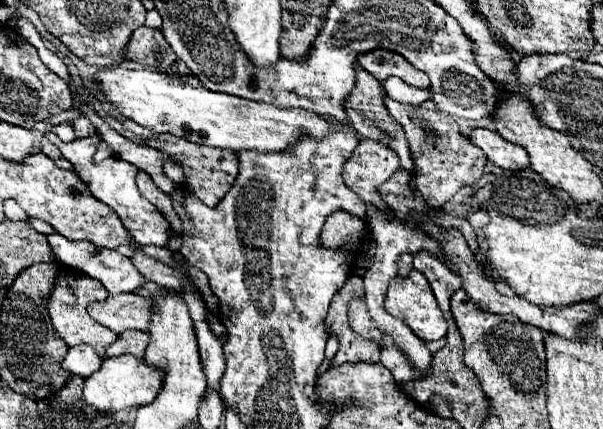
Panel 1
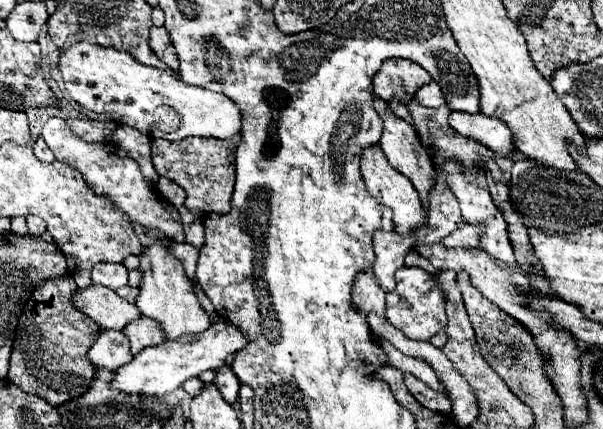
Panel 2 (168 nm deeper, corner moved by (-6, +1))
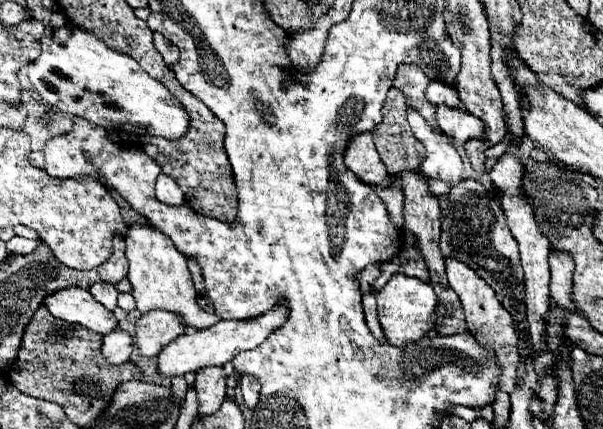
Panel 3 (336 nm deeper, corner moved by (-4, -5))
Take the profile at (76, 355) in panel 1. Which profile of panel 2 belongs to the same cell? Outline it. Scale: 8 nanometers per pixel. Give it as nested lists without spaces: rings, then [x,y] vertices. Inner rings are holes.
[[[102,331],[98,341],[88,351],[88,359],[98,369],[114,371],[132,361],[128,337],[122,331]]]

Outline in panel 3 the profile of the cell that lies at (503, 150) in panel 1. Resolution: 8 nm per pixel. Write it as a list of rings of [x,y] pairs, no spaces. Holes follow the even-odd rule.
[[[438,107],[436,121],[438,121],[440,129],[448,137],[452,137],[452,139],[456,139],[460,143],[478,139],[478,141],[484,141],[486,147],[490,147],[486,143],[486,127],[482,127],[482,121],[478,117],[474,117],[474,115],[470,115],[468,111],[450,109],[450,107]]]

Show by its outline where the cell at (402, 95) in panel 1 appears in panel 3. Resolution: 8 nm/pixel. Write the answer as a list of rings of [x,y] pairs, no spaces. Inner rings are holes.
[[[432,81],[426,89],[426,99],[432,103],[432,105],[446,105],[446,107],[460,107],[460,99],[458,99],[458,93],[440,83],[440,81]]]

